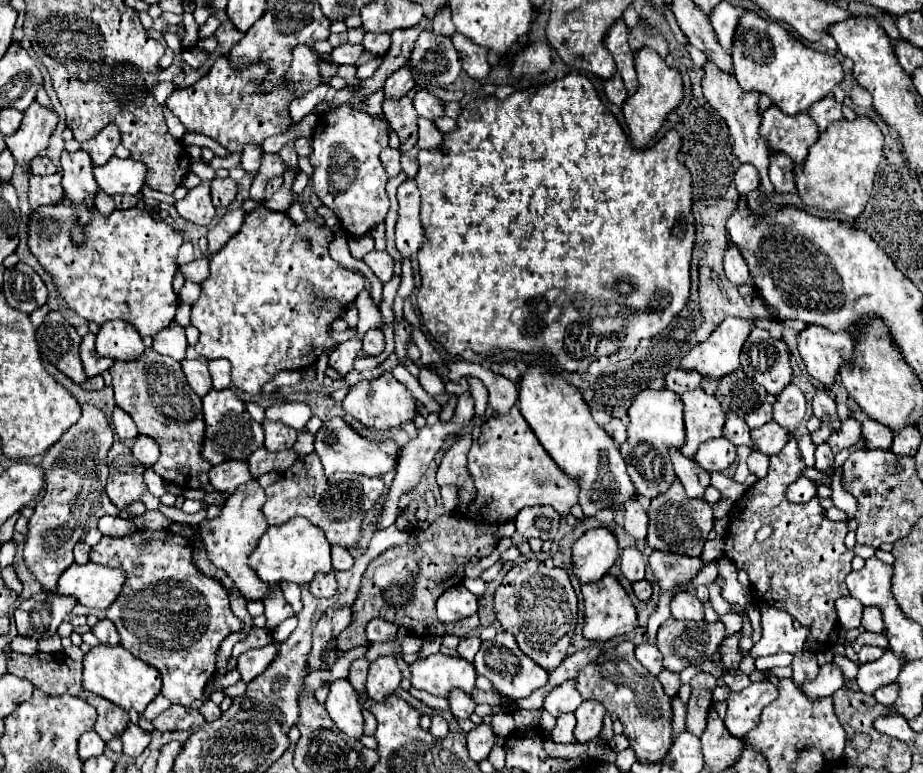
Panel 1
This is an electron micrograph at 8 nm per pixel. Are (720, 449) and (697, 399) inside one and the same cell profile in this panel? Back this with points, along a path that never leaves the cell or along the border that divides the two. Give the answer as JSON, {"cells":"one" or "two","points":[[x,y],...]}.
{"cells":"two","points":[[694,459],[694,456],[696,455],[698,448],[704,442],[707,442],[712,438],[719,438],[720,436],[722,436]]}

